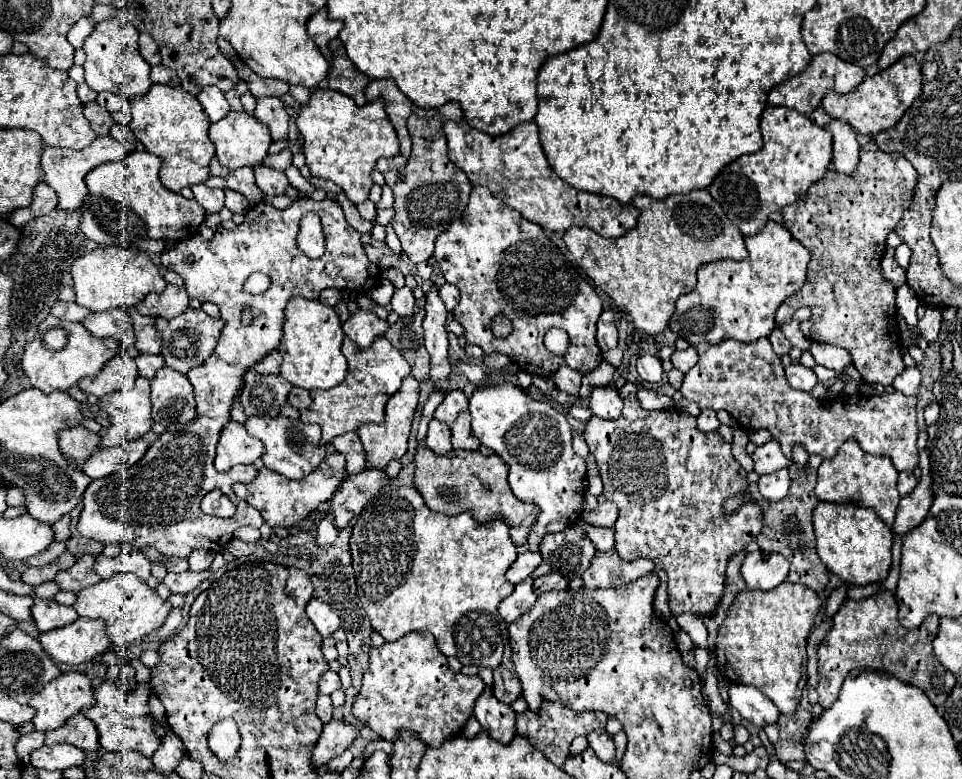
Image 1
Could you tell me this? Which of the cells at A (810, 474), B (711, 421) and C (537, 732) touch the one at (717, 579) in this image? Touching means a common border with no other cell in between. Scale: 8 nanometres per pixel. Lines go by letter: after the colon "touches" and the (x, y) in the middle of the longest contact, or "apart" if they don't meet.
A: touches (760, 508)
B: touches (701, 430)
C: apart

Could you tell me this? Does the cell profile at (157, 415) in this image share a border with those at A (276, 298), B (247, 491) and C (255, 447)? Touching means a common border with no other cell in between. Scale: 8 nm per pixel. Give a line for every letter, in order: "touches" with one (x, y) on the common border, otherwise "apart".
A: touches (194, 400)
B: apart
C: apart

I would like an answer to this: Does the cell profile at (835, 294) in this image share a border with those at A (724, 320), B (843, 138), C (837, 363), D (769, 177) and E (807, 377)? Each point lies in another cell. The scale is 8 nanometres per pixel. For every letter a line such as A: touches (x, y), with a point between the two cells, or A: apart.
A: touches (806, 268)
B: touches (854, 169)
C: touches (836, 346)
D: touches (808, 188)
E: apart

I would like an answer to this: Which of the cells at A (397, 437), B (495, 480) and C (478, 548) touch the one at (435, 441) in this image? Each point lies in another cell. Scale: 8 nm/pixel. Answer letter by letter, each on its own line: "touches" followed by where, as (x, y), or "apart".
A: apart
B: touches (436, 452)
C: apart

